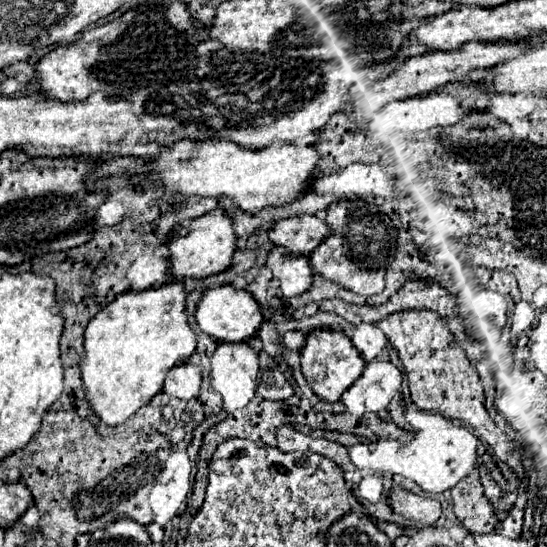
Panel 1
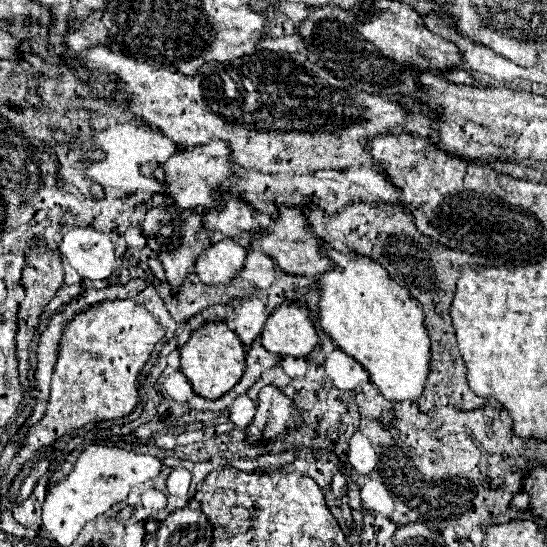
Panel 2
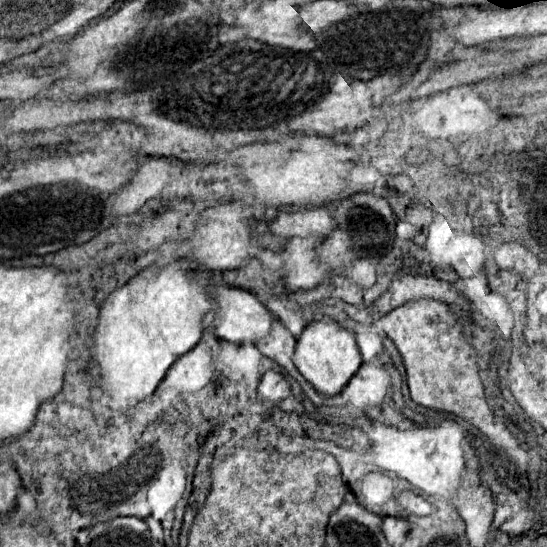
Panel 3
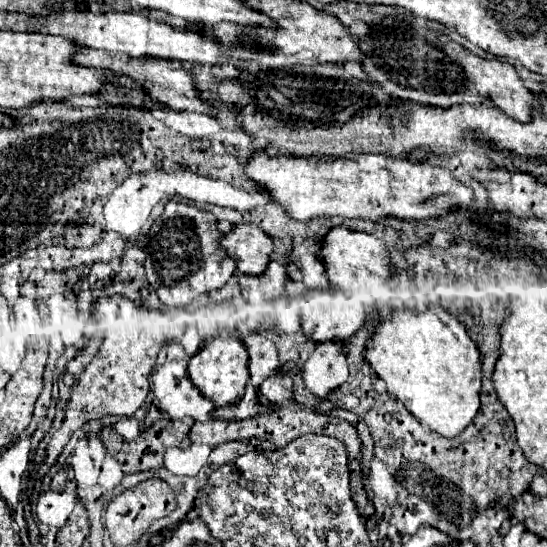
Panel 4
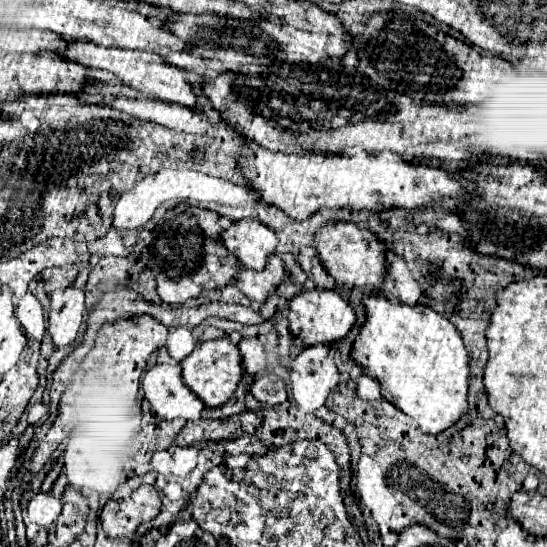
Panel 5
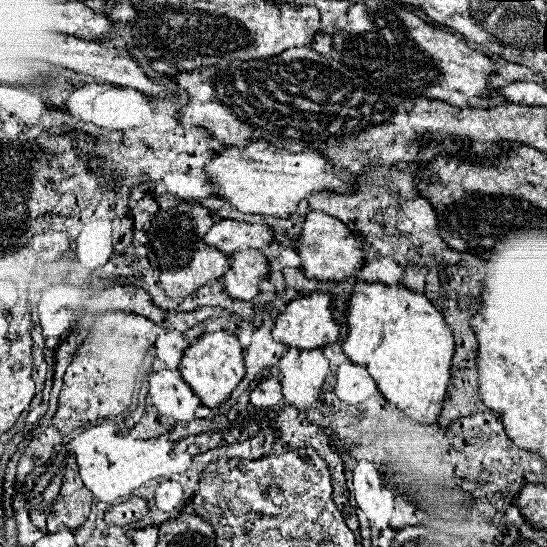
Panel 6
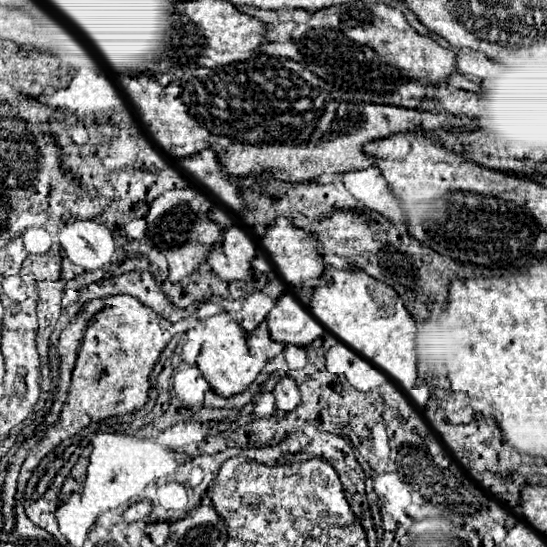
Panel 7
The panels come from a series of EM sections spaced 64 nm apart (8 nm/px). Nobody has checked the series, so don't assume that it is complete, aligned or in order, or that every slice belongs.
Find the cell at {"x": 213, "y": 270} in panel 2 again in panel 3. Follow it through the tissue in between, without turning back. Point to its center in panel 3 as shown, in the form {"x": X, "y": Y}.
{"x": 302, "y": 271}

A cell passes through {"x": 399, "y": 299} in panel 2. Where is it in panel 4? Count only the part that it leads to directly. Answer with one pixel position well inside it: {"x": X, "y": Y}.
{"x": 430, "y": 364}

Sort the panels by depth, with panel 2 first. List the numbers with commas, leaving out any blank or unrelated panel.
2, 7, 3, 6, 1, 5, 4

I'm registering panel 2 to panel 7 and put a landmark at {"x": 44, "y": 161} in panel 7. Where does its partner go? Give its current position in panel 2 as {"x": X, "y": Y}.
{"x": 46, "y": 168}

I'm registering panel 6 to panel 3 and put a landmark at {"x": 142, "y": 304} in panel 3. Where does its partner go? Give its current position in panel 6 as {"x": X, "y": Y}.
{"x": 398, "y": 313}

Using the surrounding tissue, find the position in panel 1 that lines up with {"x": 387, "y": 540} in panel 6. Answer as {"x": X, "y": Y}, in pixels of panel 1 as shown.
{"x": 156, "y": 535}

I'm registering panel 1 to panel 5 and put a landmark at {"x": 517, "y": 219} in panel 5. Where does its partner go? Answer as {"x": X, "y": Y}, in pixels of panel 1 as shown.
{"x": 26, "y": 214}

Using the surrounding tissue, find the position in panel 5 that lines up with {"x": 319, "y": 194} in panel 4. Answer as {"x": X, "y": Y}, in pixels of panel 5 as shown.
{"x": 326, "y": 193}

